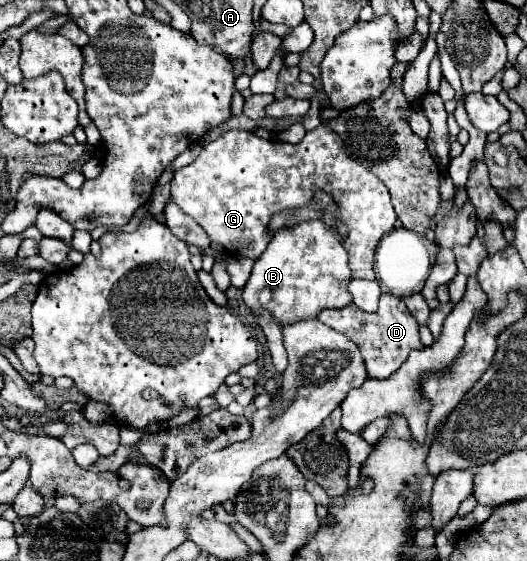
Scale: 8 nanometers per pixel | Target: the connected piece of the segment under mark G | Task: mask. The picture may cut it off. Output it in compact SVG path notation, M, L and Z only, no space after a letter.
M319 125L317 129L307 131L305 139L297 145L279 139L263 139L255 133L239 129L225 131L221 137L207 143L191 165L175 171L171 181L171 201L175 201L183 213L193 217L205 229L211 243L219 243L227 253L243 255L253 261L261 257L271 239L271 219L283 211L293 209L293 221L285 221L283 229L317 219L323 221L323 225L331 231L339 233L337 223L343 223L347 233L341 235L341 241L349 253L349 267L353 271L373 267L373 253L379 239L387 231L393 231L397 221L389 191L383 181L377 175L371 175L371 171L367 171L359 161L349 157L339 135L327 125Z

